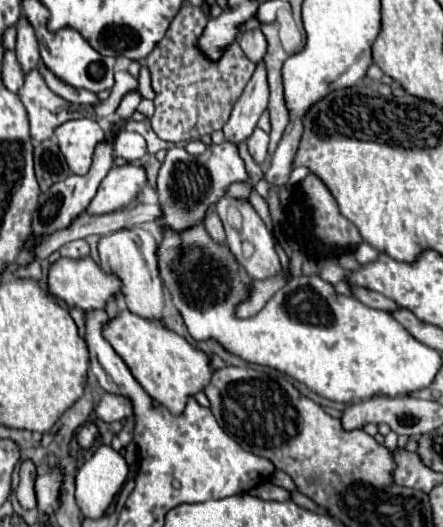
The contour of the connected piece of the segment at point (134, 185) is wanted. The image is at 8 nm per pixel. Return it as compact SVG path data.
M132 164L114 166L100 182L98 192L88 204L86 212L108 214L120 210L138 198L142 186L146 186L146 172L142 168Z

